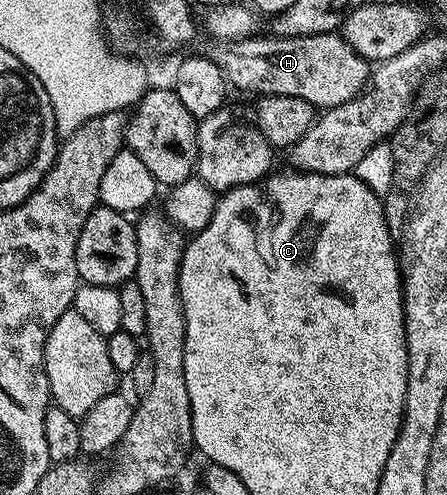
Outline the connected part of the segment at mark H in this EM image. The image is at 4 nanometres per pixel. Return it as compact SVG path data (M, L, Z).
M338 31L326 32L325 34L313 34L312 36L276 36L274 34L256 34L250 40L217 40L208 43L208 48L205 48L205 55L213 62L217 62L217 66L225 74L228 85L232 89L240 88L243 92L255 92L259 96L288 96L289 98L301 98L305 102L309 102L312 108L316 110L326 110L329 108L336 108L345 102L352 100L354 96L359 95L360 92L366 89L373 71L372 65L365 58L361 58L361 54L354 52L345 41Z

